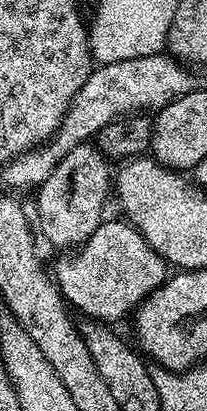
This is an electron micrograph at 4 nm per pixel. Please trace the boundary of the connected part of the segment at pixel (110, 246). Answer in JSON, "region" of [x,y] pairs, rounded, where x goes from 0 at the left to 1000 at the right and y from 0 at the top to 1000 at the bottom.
{"region":[[[507,533],[473,562],[454,562],[454,572],[435,572],[435,582],[415,582],[415,591],[362,608],[357,620],[314,623],[329,625],[314,635],[275,640],[271,669],[261,659],[261,691],[309,732],[353,754],[391,752],[406,759],[391,764],[449,781],[565,786],[614,762],[623,769],[768,693],[792,691],[821,664],[816,647],[715,599],[691,572],[618,545],[614,535],[575,535]]]}

